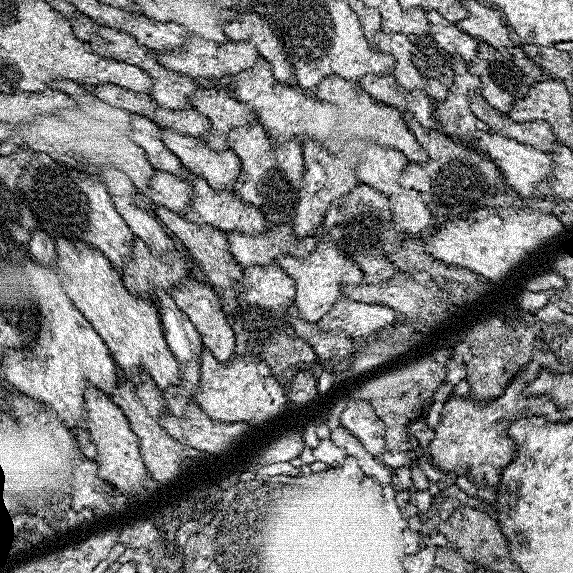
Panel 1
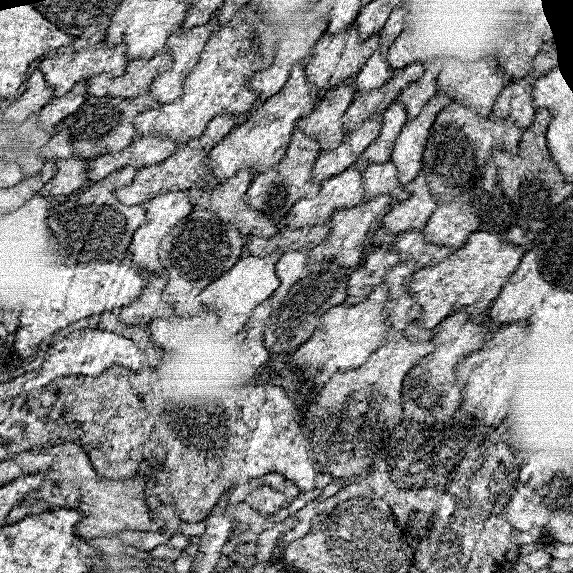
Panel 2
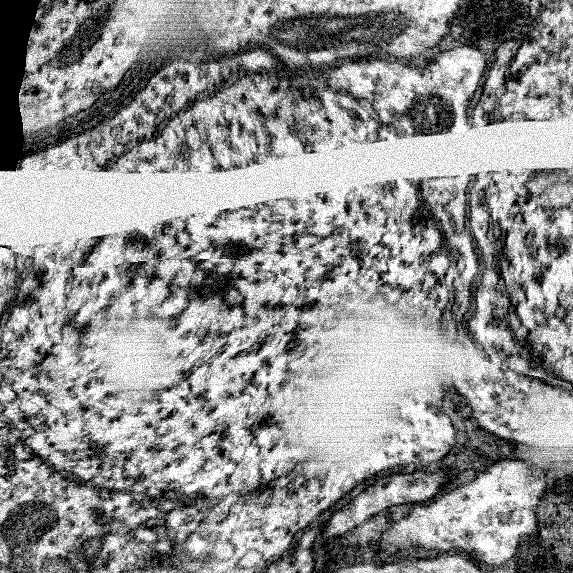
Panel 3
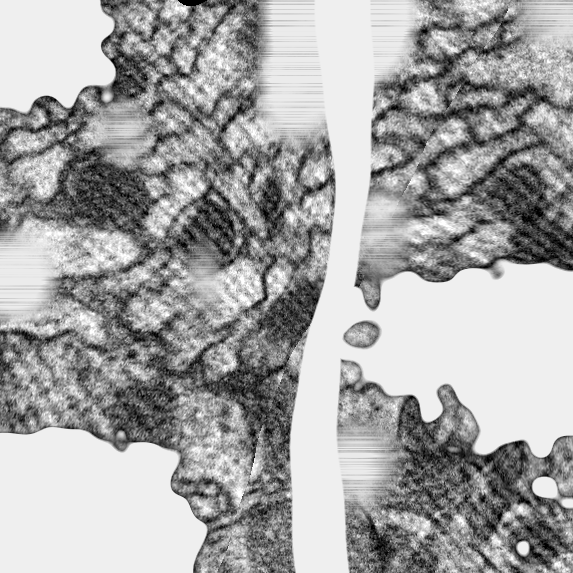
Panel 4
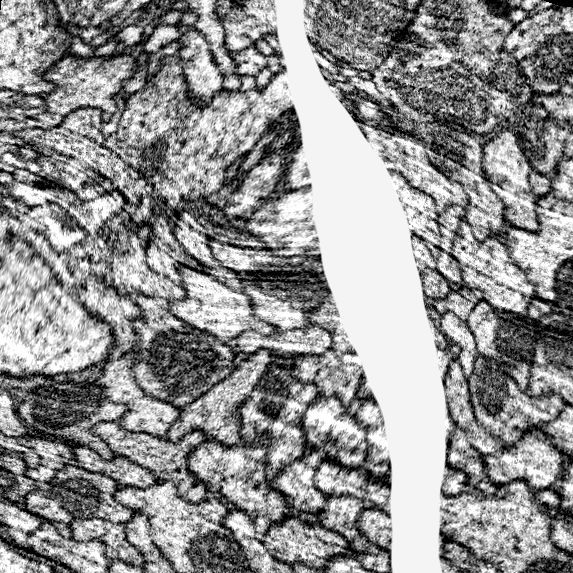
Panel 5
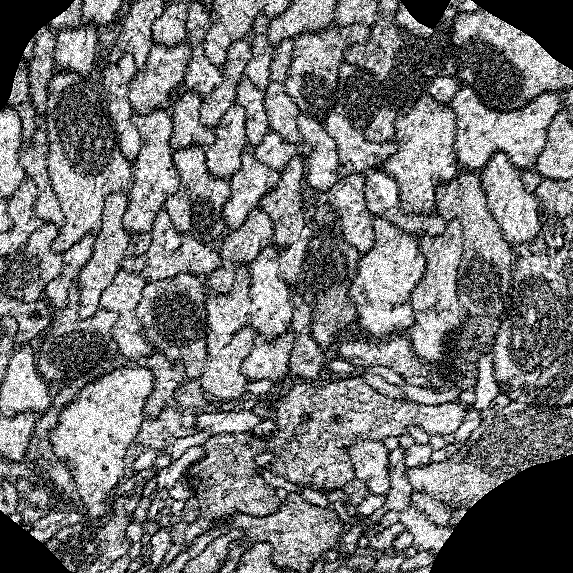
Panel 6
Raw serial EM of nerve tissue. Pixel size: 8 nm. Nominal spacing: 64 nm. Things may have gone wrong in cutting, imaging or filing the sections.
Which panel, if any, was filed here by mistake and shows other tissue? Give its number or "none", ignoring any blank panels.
3

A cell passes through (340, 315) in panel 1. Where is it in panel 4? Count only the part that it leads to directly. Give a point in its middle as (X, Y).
(184, 343)

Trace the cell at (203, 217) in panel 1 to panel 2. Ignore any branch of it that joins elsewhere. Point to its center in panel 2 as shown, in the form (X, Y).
(343, 192)

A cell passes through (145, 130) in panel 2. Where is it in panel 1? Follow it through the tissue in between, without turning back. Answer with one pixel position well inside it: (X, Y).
(317, 36)

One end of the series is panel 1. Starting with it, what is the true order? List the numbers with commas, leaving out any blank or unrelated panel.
1, 6, 5, 4, 2

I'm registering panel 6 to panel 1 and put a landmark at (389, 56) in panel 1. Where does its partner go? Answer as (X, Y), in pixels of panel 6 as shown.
(53, 240)

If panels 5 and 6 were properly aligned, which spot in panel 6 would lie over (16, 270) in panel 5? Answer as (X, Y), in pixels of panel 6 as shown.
(102, 478)

